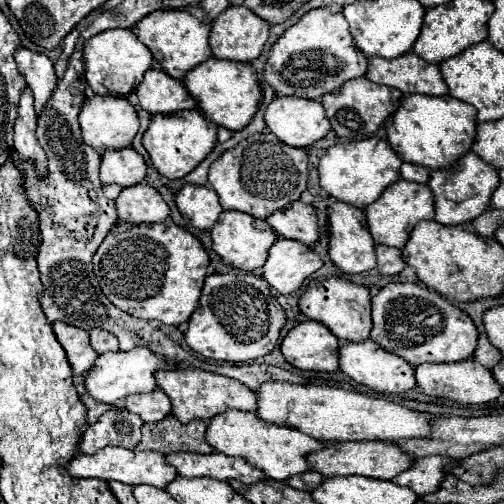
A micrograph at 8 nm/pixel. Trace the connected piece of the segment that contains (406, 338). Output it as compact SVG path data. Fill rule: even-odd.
M390 282L372 298L372 334L370 338L386 352L418 366L424 362L460 362L472 356L478 342L478 330L470 316L442 298L438 292L416 284Z

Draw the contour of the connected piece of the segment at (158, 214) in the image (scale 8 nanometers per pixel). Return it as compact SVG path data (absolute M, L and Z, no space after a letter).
M134 184L116 198L116 212L122 222L154 224L164 222L170 214L162 196L148 184Z

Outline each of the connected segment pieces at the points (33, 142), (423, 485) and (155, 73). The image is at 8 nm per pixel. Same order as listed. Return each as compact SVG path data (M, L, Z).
M28 86L20 94L18 102L18 118L14 124L14 148L22 160L32 160L40 172L46 170L46 160L44 160L44 150L38 146L38 140L34 136L36 128L36 112L34 112L34 100L32 92L28 92Z
M424 456L424 458L416 458L412 462L412 466L404 472L398 474L392 482L398 486L408 486L412 488L418 496L424 494L432 494L440 488L440 482L444 478L444 466L452 462L446 456Z
M150 68L136 88L138 104L150 114L174 114L194 110L196 100L186 92L180 80L174 80L160 68Z

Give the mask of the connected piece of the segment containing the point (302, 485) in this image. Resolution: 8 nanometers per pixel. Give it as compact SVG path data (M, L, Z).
M308 470L308 472L302 472L302 474L296 474L296 476L288 478L288 484L290 484L292 488L312 492L312 488L320 486L320 482L322 482L322 480L324 480L324 478L322 478L322 474L314 472L314 470Z

